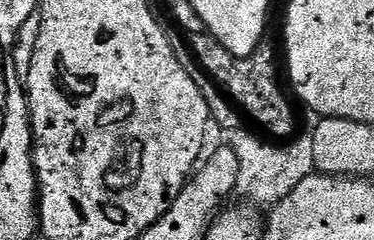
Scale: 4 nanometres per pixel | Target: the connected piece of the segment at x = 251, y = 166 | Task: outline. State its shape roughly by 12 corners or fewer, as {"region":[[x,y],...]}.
{"region":[[244,127],[225,135],[238,186],[258,206],[316,170],[314,135],[282,143]]}

